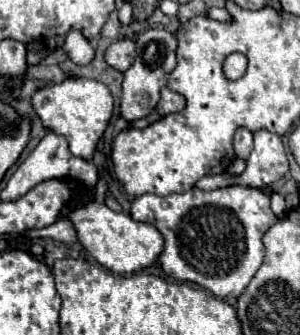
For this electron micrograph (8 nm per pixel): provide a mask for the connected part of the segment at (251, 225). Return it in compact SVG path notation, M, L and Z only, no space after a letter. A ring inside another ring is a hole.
M226 186L210 192L192 188L188 192L168 194L164 198L156 194L144 194L132 202L130 216L138 222L156 226L164 236L164 250L160 252L158 262L166 276L174 280L194 282L210 290L218 298L238 298L244 292L264 260L262 236L272 226L272 222L276 222L276 216L270 210L270 198L262 190L248 186Z

